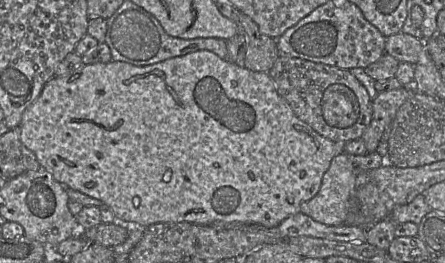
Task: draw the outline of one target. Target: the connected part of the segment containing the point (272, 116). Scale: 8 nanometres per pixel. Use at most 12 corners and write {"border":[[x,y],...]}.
{"border":[[207,50],[55,76],[21,142],[116,220],[275,228],[334,142]]}

